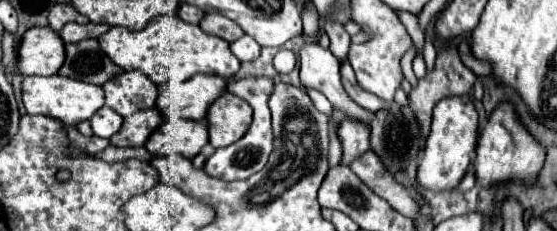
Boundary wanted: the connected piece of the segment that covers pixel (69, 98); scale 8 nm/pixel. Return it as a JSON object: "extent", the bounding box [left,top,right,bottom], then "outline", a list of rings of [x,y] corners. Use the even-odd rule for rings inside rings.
{"extent":[22,76,104,126],"outline":[[[26,76],[22,82],[22,102],[28,114],[42,114],[60,120],[64,126],[78,126],[84,120],[90,120],[104,106],[102,86],[80,82],[74,78],[54,76]]]}

